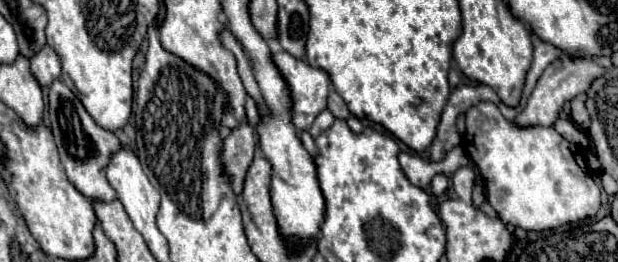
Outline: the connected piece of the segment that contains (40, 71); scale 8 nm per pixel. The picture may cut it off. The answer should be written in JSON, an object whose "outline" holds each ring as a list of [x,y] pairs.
{"outline":[[[43,45],[43,49],[31,57],[31,73],[35,75],[35,79],[41,85],[49,85],[51,81],[55,81],[61,75],[59,57],[55,55],[55,51],[49,45]]]}

